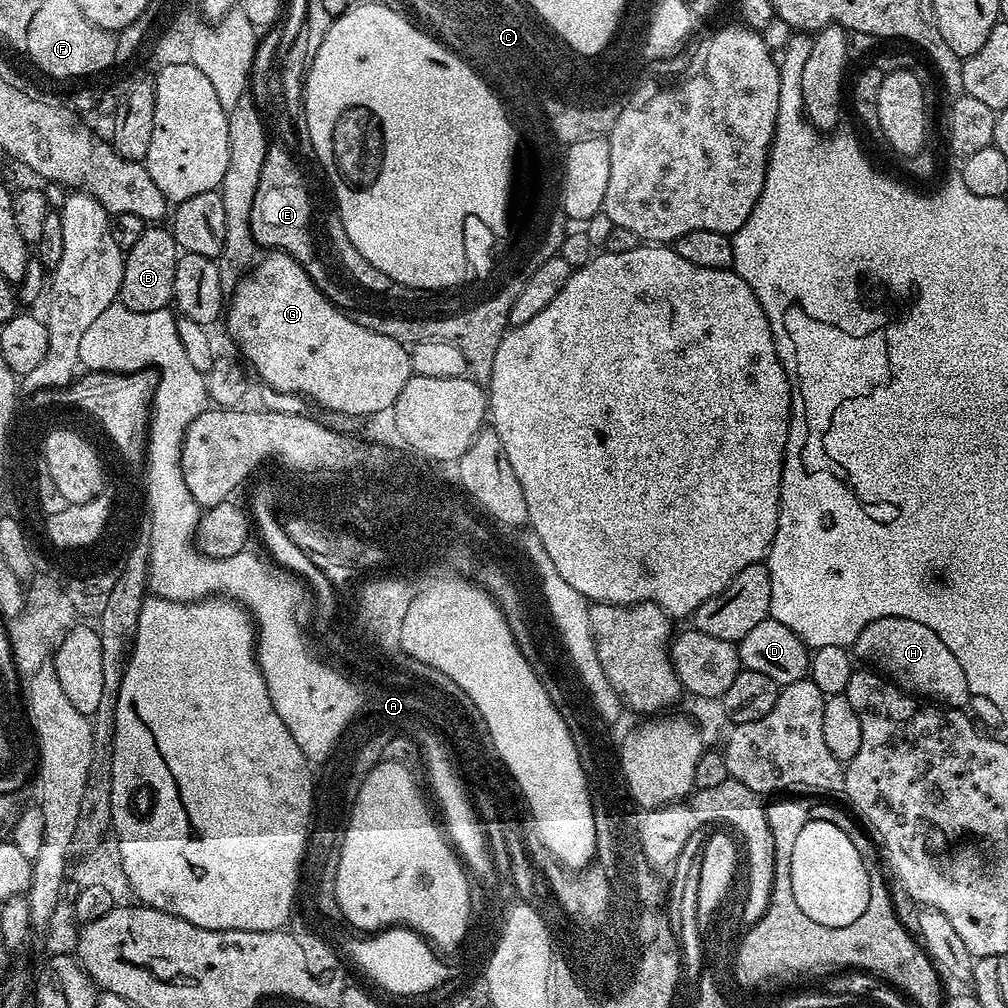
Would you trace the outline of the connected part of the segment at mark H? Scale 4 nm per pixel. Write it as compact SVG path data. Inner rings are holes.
M901 616L869 620L862 634L858 634L854 652L868 663L865 665L875 666L891 683L917 698L925 696L925 701L945 708L963 709L973 697L958 658L954 658L946 642L942 642L930 626L922 626L922 622L910 622L910 618Z

